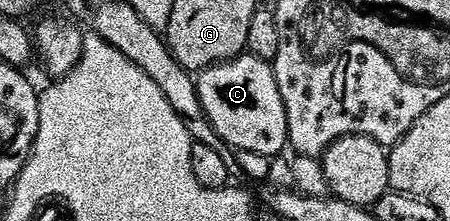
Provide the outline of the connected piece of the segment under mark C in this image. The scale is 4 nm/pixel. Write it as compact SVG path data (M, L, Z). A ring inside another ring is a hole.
M243 53L236 59L207 67L197 76L196 82L202 112L227 148L271 157L281 156L285 152L282 150L287 150L290 142L288 117L271 64L255 55Z

